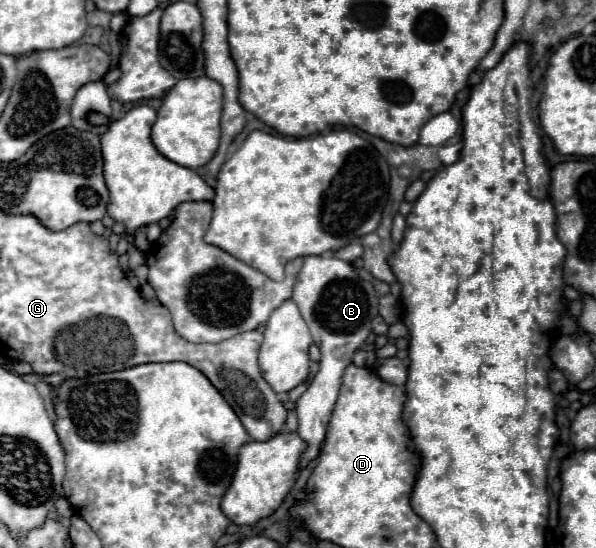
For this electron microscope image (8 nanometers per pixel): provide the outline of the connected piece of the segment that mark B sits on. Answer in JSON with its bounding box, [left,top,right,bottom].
[292,255,378,471]

